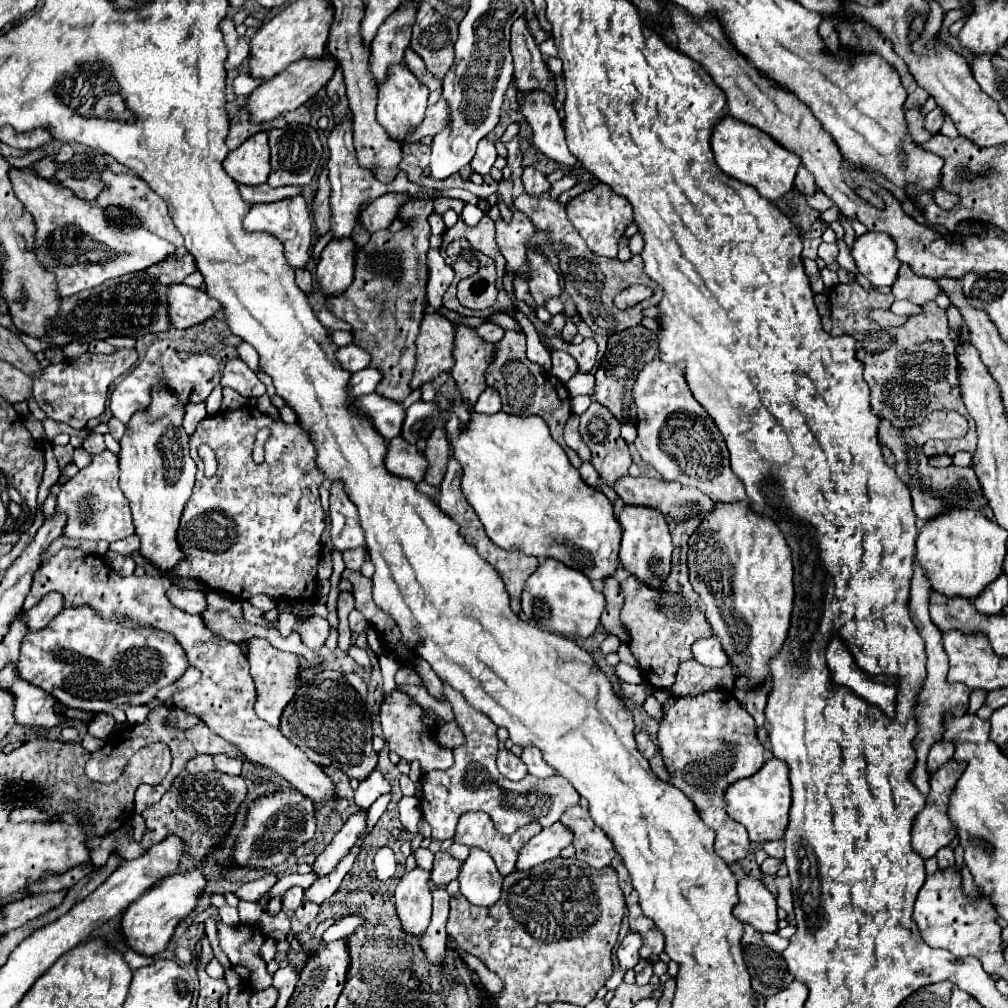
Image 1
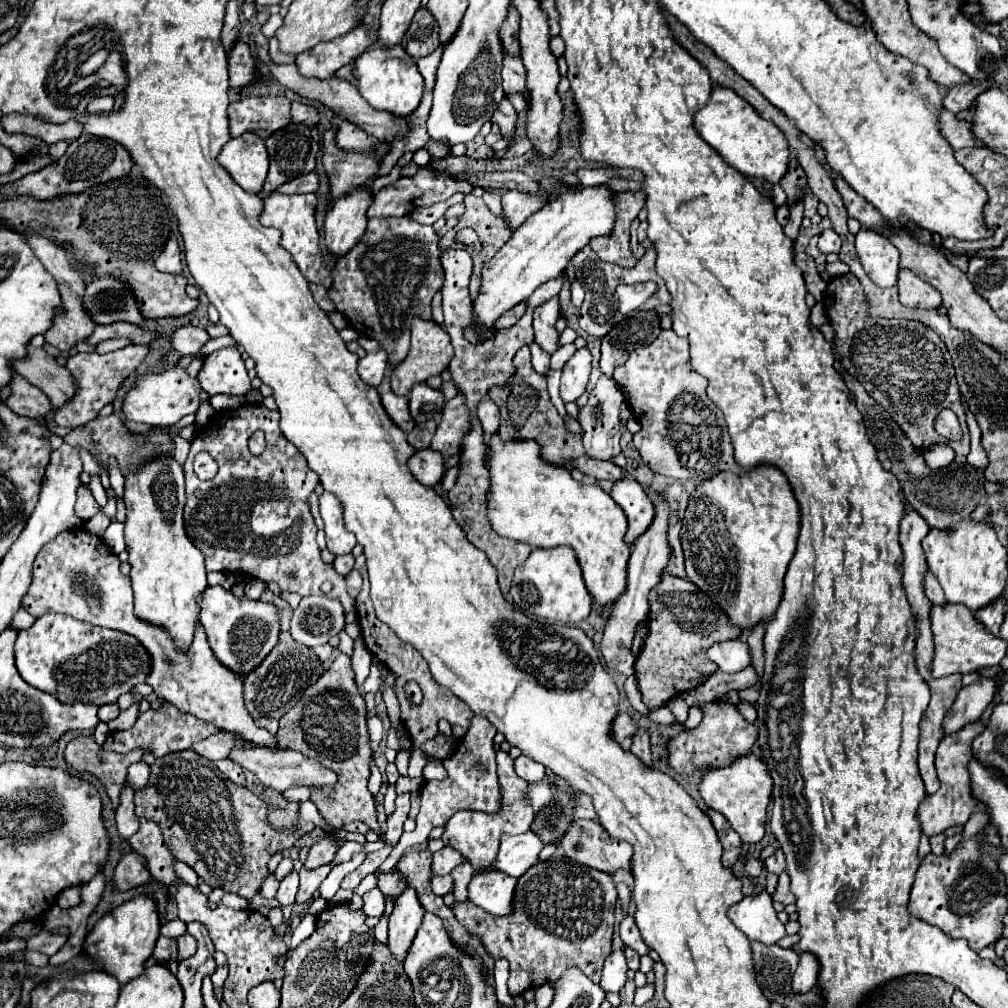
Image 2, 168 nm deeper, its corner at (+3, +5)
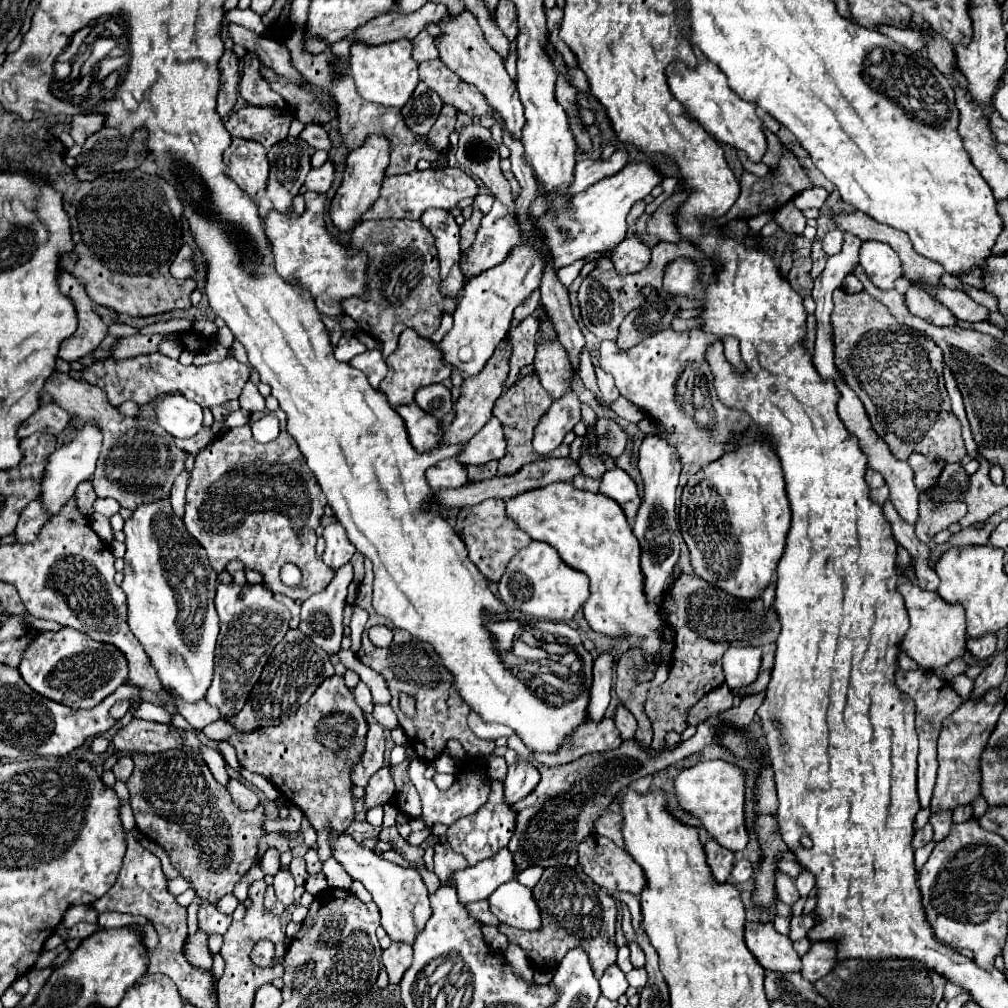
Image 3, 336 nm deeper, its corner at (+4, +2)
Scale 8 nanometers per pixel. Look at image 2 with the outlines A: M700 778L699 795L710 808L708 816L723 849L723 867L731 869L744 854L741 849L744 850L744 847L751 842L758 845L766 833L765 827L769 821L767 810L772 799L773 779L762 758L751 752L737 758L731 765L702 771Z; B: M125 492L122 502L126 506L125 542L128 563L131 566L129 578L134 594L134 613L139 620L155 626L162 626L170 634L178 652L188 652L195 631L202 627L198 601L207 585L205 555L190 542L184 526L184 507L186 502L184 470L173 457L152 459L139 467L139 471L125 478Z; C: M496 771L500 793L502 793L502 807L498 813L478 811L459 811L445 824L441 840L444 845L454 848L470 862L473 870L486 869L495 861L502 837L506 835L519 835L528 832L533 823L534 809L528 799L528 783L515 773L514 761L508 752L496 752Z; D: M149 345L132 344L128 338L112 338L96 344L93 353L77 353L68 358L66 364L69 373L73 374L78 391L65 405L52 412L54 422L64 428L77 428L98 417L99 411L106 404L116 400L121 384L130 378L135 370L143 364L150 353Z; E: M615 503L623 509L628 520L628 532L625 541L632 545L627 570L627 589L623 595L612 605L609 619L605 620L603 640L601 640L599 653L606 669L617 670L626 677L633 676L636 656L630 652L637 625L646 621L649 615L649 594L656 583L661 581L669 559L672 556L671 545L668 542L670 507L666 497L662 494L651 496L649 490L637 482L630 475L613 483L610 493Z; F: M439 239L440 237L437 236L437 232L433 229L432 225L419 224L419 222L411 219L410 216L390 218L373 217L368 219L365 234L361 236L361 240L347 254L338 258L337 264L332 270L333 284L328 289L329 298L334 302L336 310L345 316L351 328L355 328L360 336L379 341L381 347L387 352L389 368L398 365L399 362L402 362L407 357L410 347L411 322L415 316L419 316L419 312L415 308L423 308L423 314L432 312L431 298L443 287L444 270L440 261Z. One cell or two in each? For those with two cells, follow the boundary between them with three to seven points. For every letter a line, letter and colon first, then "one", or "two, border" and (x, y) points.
A: two, border (710, 811), (715, 810), (725, 818), (738, 835), (743, 847)
B: one
C: one
D: two, border (131, 344), (121, 346), (107, 353), (95, 351)
E: two, border (653, 496), (651, 499), (653, 520), (633, 542), (633, 545)
F: one

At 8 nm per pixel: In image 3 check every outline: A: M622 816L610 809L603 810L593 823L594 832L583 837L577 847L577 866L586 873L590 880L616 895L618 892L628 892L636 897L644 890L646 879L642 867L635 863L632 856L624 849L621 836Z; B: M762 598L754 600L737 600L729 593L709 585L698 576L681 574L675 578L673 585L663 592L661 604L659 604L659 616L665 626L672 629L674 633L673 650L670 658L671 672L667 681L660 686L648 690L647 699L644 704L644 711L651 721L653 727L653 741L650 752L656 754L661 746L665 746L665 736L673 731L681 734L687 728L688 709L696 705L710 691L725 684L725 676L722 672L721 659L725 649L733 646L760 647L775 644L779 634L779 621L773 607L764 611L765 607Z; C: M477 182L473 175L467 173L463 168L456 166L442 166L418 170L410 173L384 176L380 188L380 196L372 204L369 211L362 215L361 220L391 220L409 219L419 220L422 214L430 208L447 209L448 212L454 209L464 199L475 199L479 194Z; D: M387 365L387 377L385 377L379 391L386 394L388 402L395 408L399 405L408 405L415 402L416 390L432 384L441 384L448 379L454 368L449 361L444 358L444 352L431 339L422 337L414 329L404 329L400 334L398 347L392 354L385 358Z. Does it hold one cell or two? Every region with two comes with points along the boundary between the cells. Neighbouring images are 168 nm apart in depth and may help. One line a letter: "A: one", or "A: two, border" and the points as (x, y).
A: two, border (594, 832), (610, 838), (623, 848)
B: one
C: one
D: one

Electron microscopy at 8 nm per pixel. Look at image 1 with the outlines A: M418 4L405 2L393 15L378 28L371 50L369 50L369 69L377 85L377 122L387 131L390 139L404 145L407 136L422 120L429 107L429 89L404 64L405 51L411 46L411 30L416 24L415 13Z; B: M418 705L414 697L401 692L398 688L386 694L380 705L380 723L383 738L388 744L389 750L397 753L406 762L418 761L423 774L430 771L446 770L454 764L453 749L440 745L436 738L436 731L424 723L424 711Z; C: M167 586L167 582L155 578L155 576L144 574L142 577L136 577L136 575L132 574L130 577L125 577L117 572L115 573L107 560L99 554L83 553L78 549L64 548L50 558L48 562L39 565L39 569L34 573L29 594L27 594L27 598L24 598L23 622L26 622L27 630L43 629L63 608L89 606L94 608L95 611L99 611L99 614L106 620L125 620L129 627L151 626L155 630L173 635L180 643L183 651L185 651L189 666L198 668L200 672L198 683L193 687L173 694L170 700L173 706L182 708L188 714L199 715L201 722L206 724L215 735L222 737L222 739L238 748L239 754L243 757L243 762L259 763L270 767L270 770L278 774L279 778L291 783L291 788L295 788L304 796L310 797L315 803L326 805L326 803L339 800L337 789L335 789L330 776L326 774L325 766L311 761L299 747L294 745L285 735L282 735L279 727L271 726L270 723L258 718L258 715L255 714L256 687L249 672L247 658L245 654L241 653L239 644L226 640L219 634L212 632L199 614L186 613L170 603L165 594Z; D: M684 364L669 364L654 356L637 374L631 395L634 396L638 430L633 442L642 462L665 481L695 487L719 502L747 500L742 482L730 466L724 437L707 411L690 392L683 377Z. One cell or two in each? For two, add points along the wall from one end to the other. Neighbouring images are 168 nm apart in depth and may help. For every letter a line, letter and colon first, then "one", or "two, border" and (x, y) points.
A: two, border (403, 63), (393, 64), (388, 69), (385, 79), (377, 86)
B: one
C: two, border (63, 607), (62, 595), (58, 591), (50, 591), (32, 608), (25, 610)
D: one

